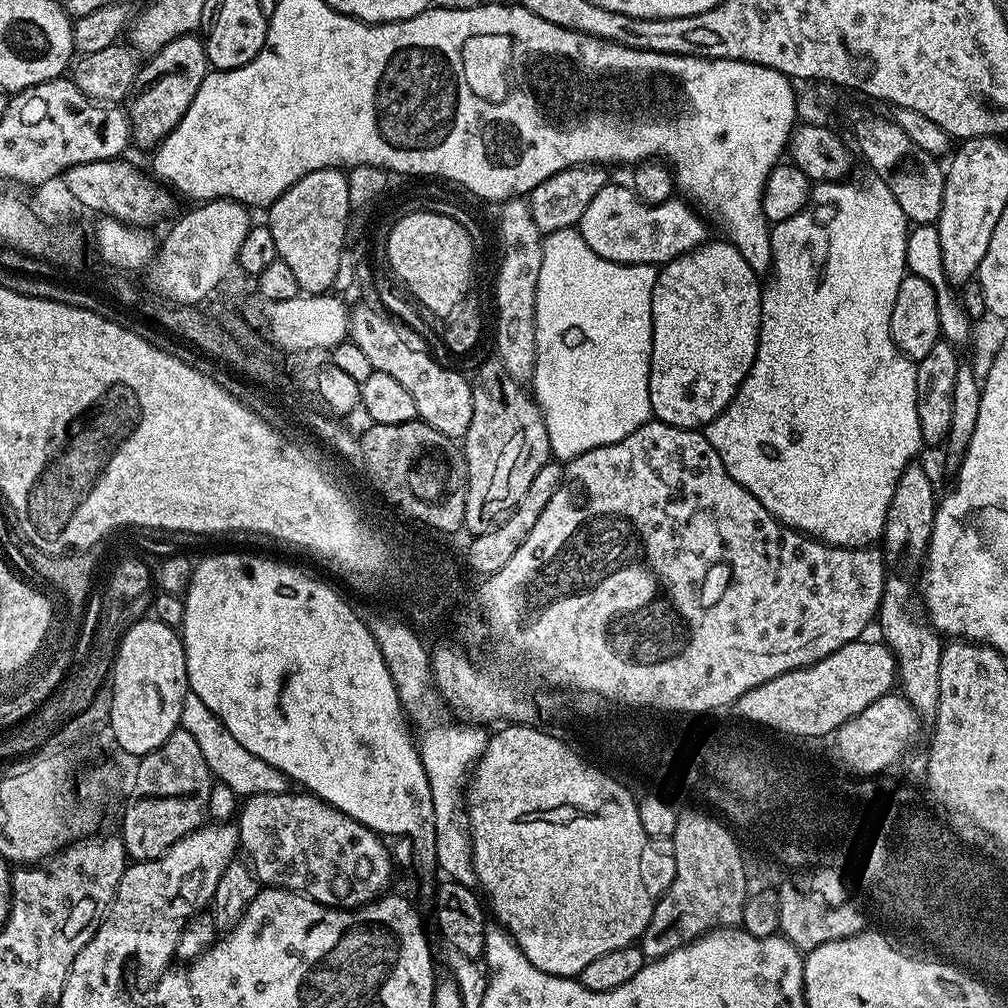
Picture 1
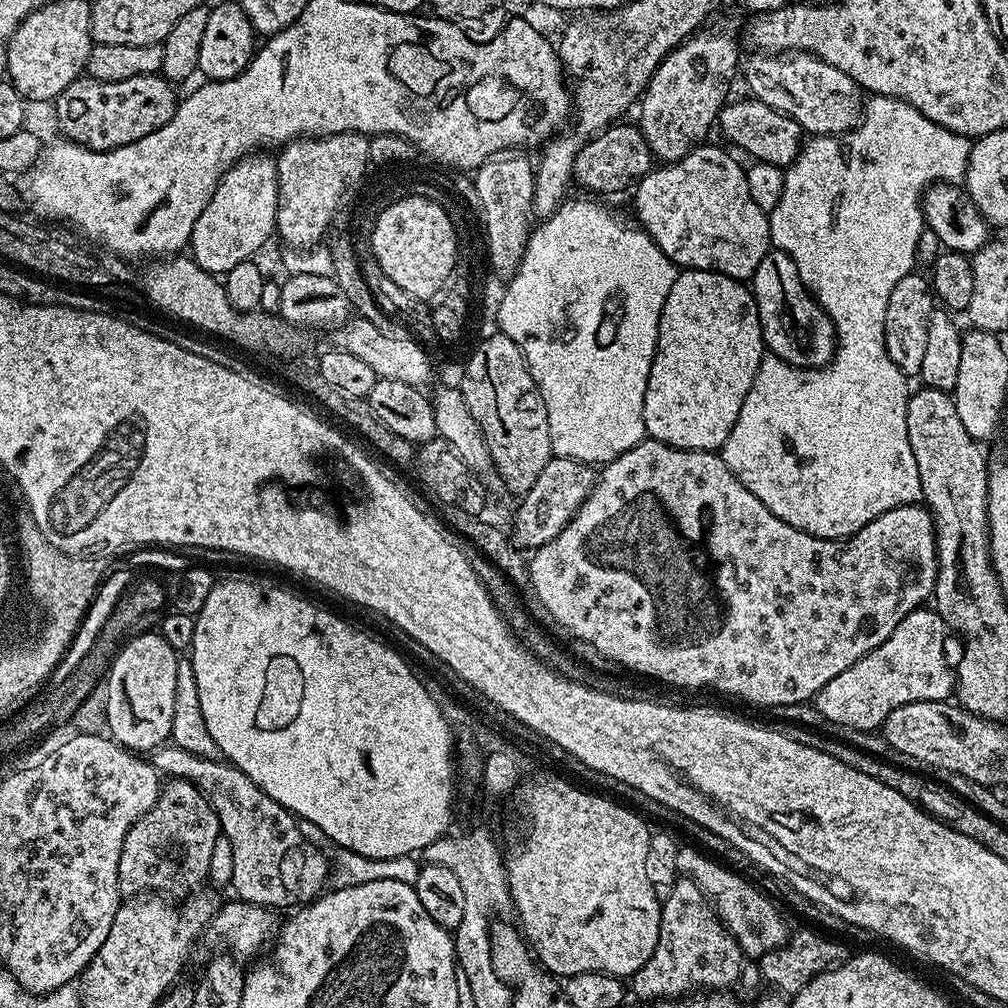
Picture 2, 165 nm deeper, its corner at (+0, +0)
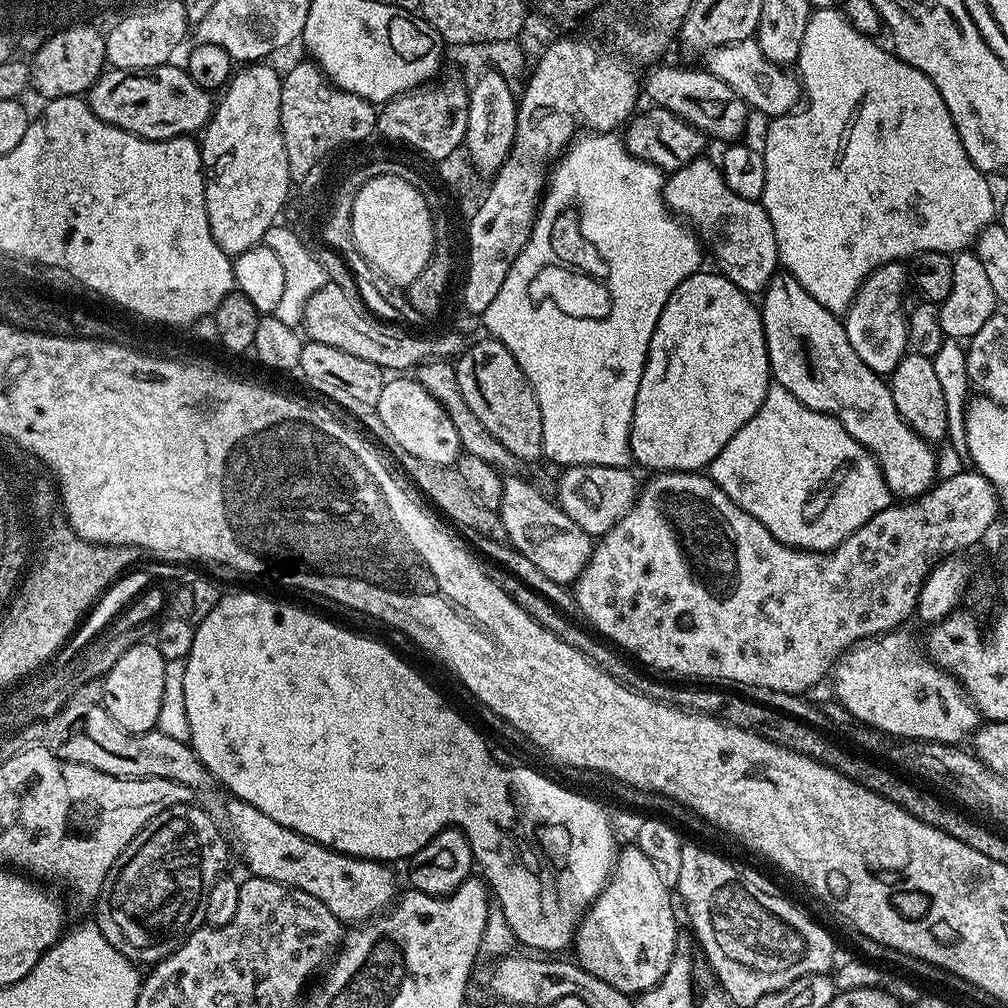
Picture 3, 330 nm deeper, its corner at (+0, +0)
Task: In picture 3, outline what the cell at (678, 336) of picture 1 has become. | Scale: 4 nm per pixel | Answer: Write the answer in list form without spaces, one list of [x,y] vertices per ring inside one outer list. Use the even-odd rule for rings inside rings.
[[[716,270],[695,272],[693,276],[686,278],[678,285],[674,294],[670,294],[670,298],[658,318],[658,326],[654,326],[654,334],[650,338],[648,357],[642,370],[642,382],[638,386],[638,398],[634,402],[634,418],[628,443],[632,451],[632,460],[640,463],[644,468],[649,468],[649,473],[699,472],[707,469],[714,462],[714,458],[718,458],[722,446],[726,446],[726,442],[730,442],[730,438],[734,438],[734,434],[738,434],[738,430],[742,430],[742,426],[746,426],[746,422],[750,422],[750,418],[754,418],[758,406],[762,406],[769,387],[773,383],[772,367],[768,361],[768,347],[766,346],[764,323],[760,317],[760,308],[757,301],[755,304],[752,300],[755,299],[749,293],[734,286],[734,282],[730,282],[727,276]]]

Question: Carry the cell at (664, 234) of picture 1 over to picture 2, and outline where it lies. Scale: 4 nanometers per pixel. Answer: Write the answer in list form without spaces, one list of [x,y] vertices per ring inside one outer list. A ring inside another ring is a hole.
[[[705,142],[690,154],[686,154],[681,160],[665,163],[663,166],[646,173],[634,189],[634,195],[636,195],[636,216],[640,219],[637,220],[639,227],[643,228],[647,232],[648,237],[659,246],[662,254],[666,254],[666,258],[670,258],[681,269],[697,268],[698,270],[706,270],[707,272],[721,272],[735,280],[748,282],[751,281],[754,270],[758,270],[758,262],[765,260],[770,252],[770,237],[768,235],[769,213],[764,212],[758,206],[758,202],[754,202],[754,198],[750,198],[750,186],[748,185],[748,173],[745,165],[740,165],[731,156],[733,153],[731,151],[728,152],[715,148],[712,142]]]

